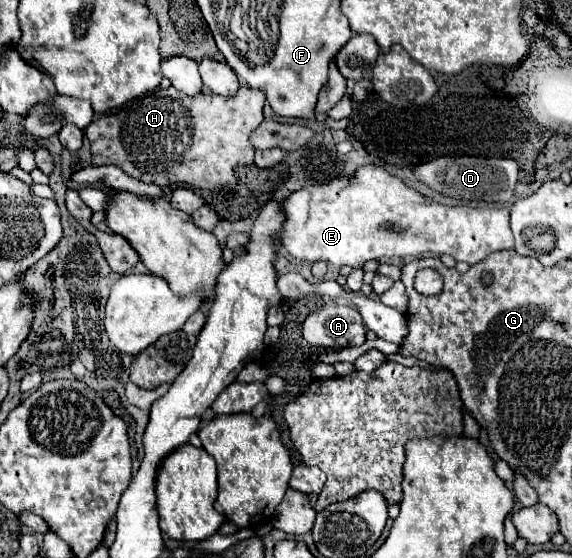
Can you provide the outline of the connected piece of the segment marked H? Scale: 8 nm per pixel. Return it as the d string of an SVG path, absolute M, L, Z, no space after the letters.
M241 85L233 97L221 97L215 93L199 93L199 95L185 95L175 87L169 89L155 89L139 99L133 101L131 109L121 109L115 115L105 115L95 119L87 129L87 139L91 141L93 165L113 163L119 165L127 175L141 179L145 183L155 185L191 185L203 189L235 189L235 175L233 169L237 165L251 165L255 149L249 141L251 131L263 121L263 105L265 93L261 89L251 89Z

